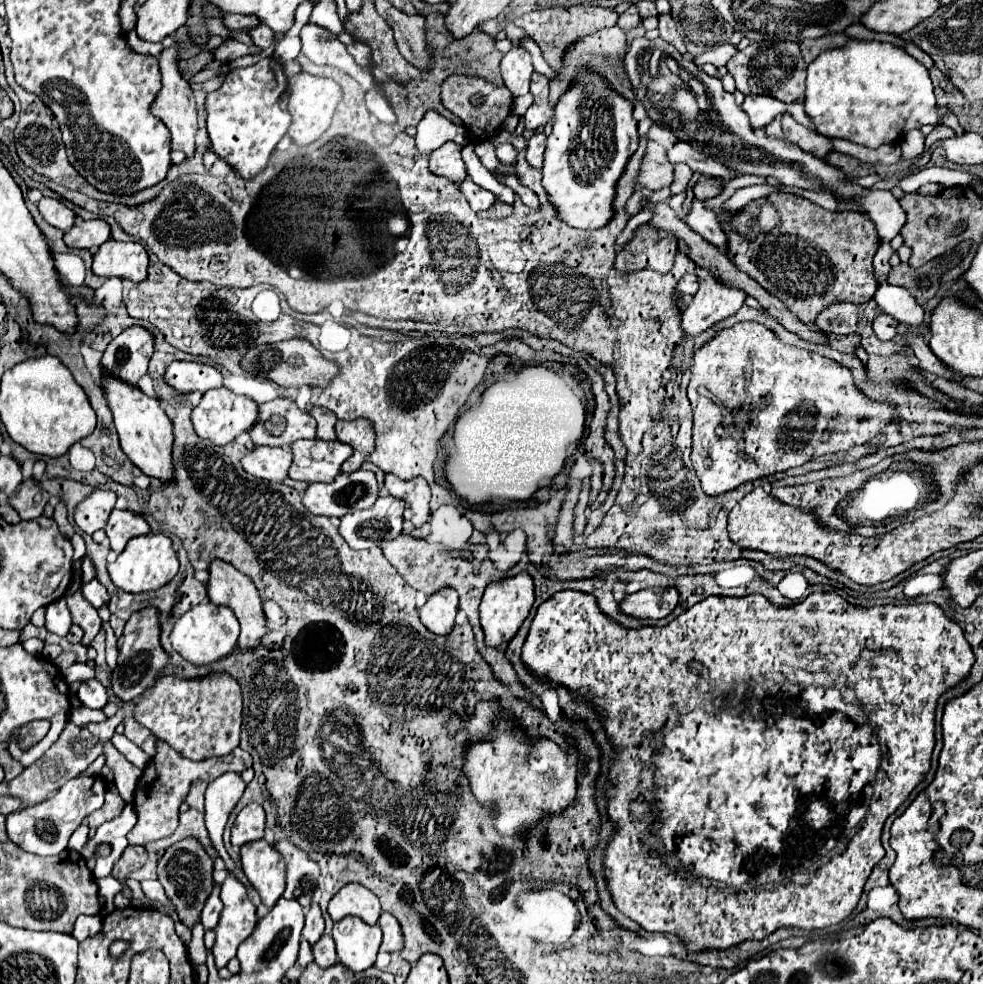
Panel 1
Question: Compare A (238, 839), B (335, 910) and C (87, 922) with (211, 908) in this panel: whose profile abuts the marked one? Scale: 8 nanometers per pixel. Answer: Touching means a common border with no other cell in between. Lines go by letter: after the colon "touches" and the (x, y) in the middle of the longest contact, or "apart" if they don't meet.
A: apart
B: apart
C: apart

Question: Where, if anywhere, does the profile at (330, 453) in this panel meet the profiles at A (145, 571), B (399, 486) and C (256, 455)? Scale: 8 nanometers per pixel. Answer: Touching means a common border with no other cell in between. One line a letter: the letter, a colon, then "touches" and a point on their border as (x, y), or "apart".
A: apart
B: apart
C: touches (291, 459)

